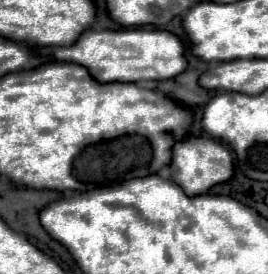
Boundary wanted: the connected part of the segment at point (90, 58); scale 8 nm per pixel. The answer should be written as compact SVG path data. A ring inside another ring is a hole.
M90 30L70 48L48 46L36 50L44 56L52 56L58 62L76 62L86 66L98 82L170 80L188 68L184 42L166 30Z

